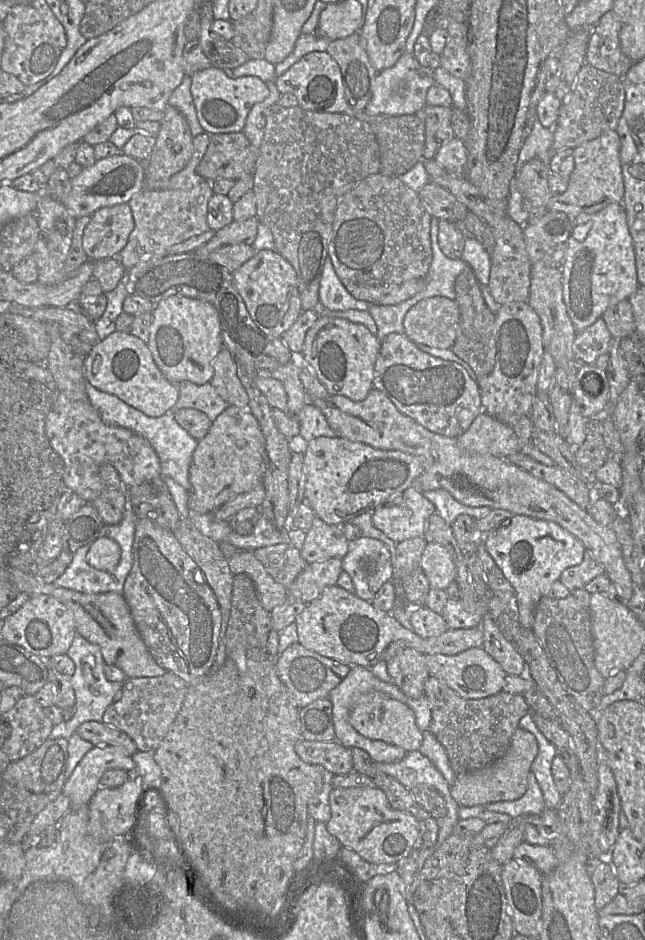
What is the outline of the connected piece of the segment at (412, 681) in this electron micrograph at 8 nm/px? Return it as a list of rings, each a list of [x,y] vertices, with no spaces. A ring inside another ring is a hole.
[[[405,647],[386,662],[392,683],[408,697],[424,696],[424,683],[430,676],[424,655],[413,648]]]

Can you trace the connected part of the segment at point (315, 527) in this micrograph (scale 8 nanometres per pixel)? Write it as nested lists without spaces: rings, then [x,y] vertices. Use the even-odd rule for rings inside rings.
[[[315,515],[300,552],[308,564],[328,558],[342,559],[348,551],[348,544],[343,525],[327,524]]]

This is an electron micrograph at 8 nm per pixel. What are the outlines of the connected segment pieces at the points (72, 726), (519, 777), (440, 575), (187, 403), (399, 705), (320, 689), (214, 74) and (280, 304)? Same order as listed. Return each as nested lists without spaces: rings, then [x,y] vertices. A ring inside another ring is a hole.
[[[76,633],[67,654],[75,664],[75,672],[69,677],[76,697],[74,715],[71,719],[63,720],[61,723],[54,725],[49,736],[50,739],[64,738],[68,740],[82,723],[86,721],[102,722],[106,709],[114,702],[115,694],[122,688],[121,682],[109,681],[106,678],[104,668],[107,663],[98,645],[89,642]],[[88,655],[95,657],[95,666],[93,668],[85,662],[85,657]]]
[[[517,728],[504,756],[480,770],[456,774],[455,782],[450,786],[450,795],[459,807],[518,800],[527,790],[528,774],[537,753],[538,744],[534,735]]]
[[[427,543],[420,559],[420,569],[431,588],[445,590],[456,577],[456,567],[450,552],[442,545]]]
[[[184,381],[177,384],[179,397],[174,410],[193,408],[205,413],[212,421],[221,414],[229,404],[219,396],[211,383],[197,385]]]
[[[367,692],[353,696],[349,722],[361,735],[372,740],[381,740],[400,747],[406,752],[419,750],[423,734],[415,722],[415,715],[406,704],[393,699],[382,692]]]
[[[299,643],[288,646],[278,655],[275,667],[279,679],[299,709],[317,699],[328,698],[330,691],[347,676],[351,668],[345,663],[310,651]]]
[[[210,67],[191,75],[191,94],[198,121],[208,134],[241,132],[254,104],[269,95],[265,82],[257,76],[229,77],[224,69]]]
[[[262,249],[232,275],[235,287],[255,324],[268,336],[281,338],[303,311],[293,266],[278,252]]]

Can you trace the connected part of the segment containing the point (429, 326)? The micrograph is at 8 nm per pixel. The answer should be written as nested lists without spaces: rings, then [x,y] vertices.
[[[444,296],[423,299],[409,309],[403,320],[404,333],[415,344],[451,348],[459,328],[456,300]]]

